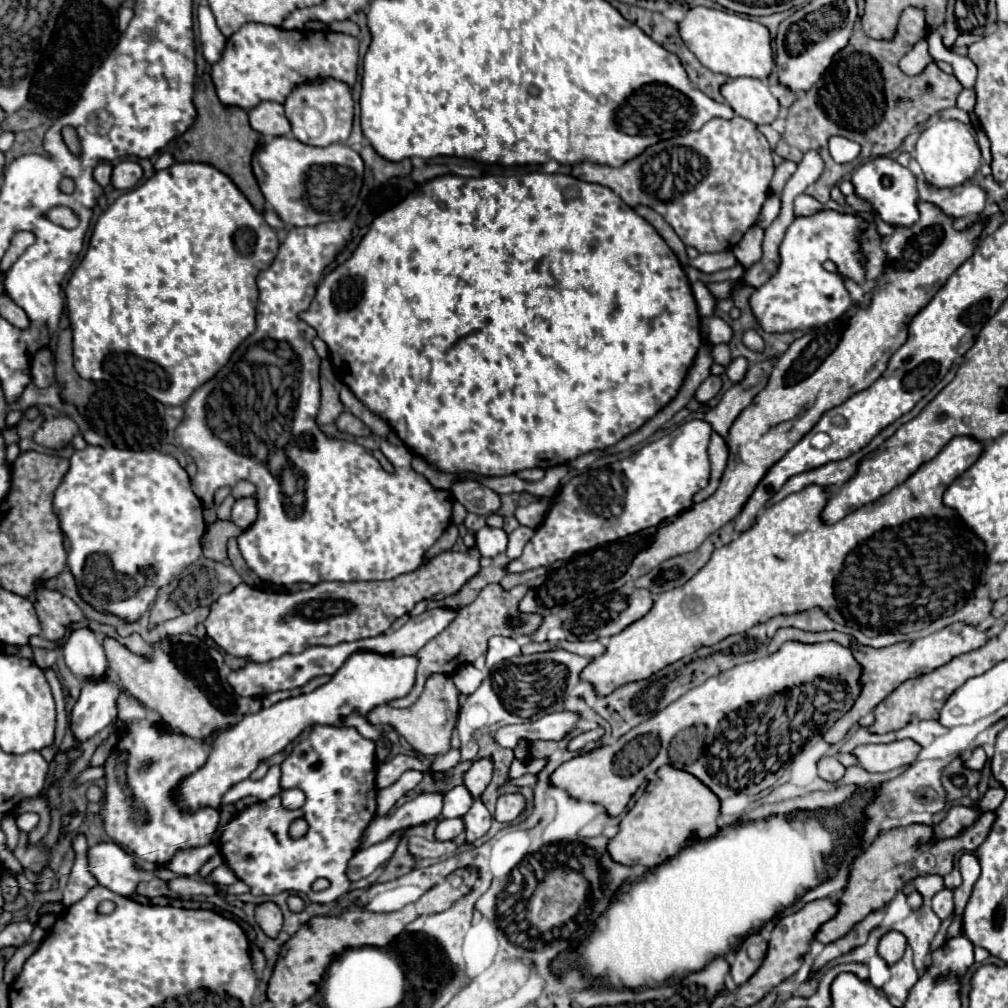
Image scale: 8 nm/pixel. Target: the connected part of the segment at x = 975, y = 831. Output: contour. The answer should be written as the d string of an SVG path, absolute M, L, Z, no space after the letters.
M993 811L983 813L983 817L961 835L963 849L967 851L977 849L983 843L983 839L987 839L987 831L991 831L991 823L995 823L995 813Z

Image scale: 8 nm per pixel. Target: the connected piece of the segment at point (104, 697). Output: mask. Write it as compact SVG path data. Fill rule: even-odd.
M113 677L103 679L103 683L83 679L81 697L71 711L71 731L79 743L93 737L115 719L119 709L115 707L115 699L119 699L119 691L123 689Z

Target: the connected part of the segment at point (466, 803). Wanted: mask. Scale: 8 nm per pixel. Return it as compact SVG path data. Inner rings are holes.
M459 785L459 787L445 793L443 817L445 819L463 817L471 809L471 805L473 805L473 795L469 793L469 789L465 785Z

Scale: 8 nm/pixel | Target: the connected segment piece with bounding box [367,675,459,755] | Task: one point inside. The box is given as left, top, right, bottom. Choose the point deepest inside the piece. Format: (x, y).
(427, 725)

